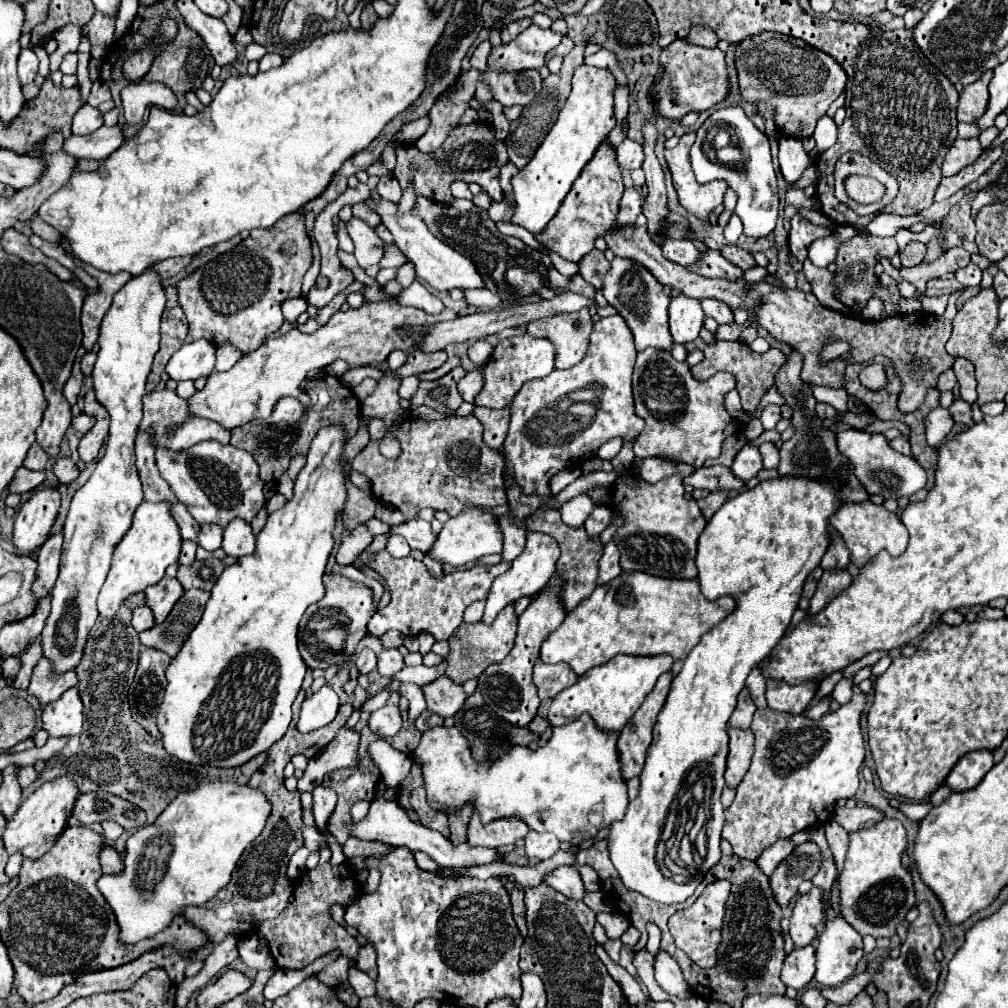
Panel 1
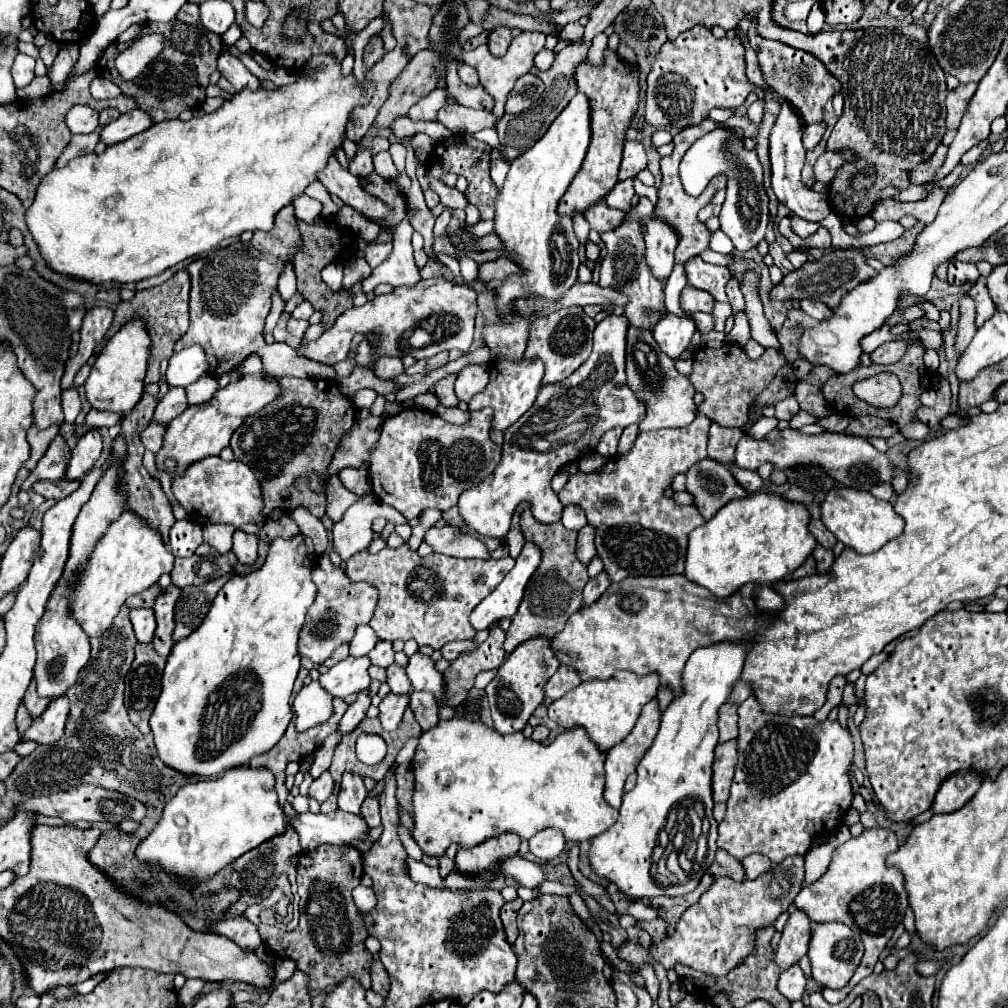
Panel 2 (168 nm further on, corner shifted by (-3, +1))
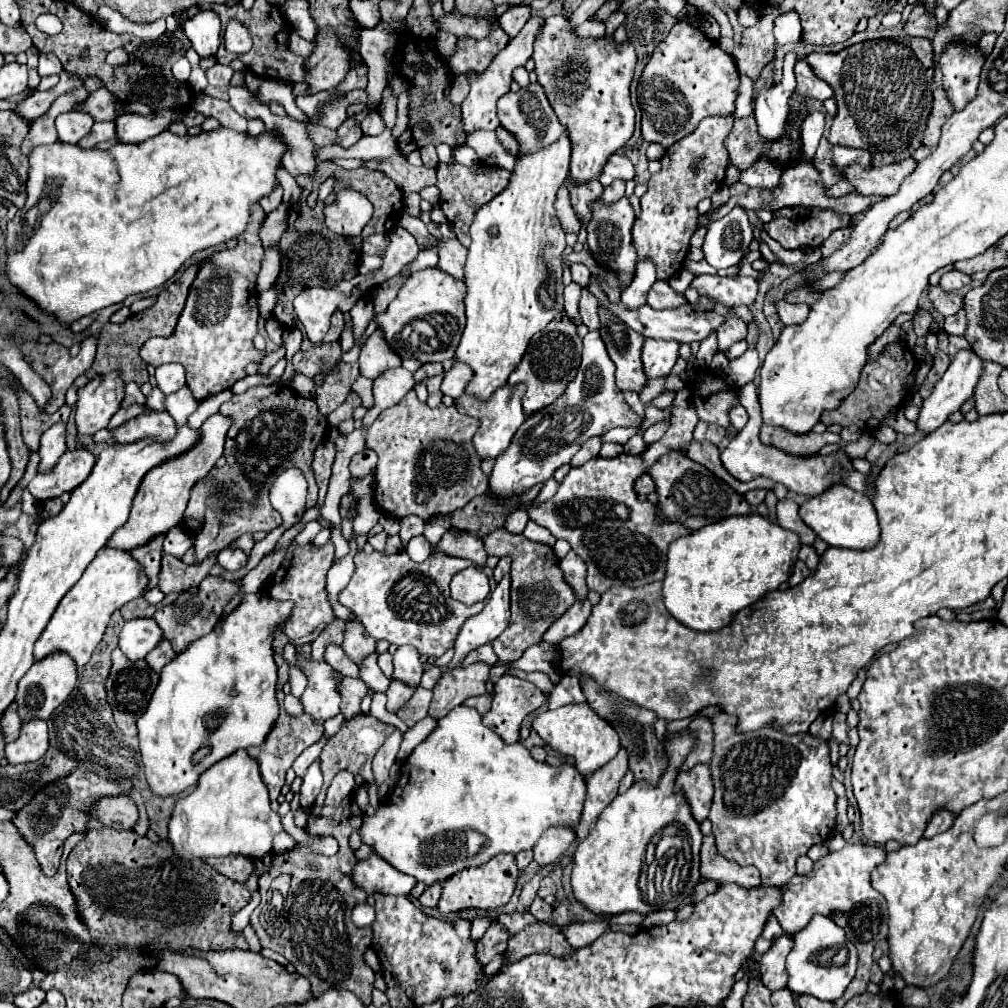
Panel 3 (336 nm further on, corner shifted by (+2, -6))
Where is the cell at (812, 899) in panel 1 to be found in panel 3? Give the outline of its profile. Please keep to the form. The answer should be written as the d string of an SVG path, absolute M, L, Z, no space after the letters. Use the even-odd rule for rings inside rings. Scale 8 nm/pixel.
M780 936L772 948L762 956L762 960L758 962L758 972L760 972L760 980L768 990L780 990L786 988L788 982L788 974L784 968L786 956L792 950L792 938L790 936Z

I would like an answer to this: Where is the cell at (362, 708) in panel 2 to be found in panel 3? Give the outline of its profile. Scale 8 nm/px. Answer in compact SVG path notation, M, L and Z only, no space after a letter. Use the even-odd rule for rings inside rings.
M340 676L338 682L340 682L340 696L342 696L340 710L344 718L350 720L360 712L360 700L368 692L368 686L364 686L360 678L346 678L346 676Z

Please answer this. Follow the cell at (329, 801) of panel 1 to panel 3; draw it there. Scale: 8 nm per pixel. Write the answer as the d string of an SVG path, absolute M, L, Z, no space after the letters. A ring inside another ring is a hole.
M320 760L312 762L310 768L306 770L304 778L302 778L302 788L300 788L300 806L302 808L310 808L322 788L322 772L320 772Z

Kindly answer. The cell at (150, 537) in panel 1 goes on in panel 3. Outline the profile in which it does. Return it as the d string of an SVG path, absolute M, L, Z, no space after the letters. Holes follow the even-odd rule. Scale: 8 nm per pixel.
M102 548L84 570L76 586L72 586L72 590L60 600L60 606L44 628L44 634L40 634L40 638L36 640L34 660L42 660L54 652L66 652L78 668L84 666L102 640L112 612L122 608L126 602L142 596L146 582L148 580L142 566L130 556L130 552Z

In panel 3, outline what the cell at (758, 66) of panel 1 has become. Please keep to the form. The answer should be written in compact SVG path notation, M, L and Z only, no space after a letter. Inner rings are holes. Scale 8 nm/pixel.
M806 60L796 62L796 82L798 82L798 86L796 86L794 94L802 96L802 98L826 100L826 98L830 98L834 94L832 88L810 70Z

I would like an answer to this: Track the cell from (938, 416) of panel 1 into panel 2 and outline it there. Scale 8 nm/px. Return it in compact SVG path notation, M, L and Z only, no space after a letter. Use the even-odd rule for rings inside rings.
M913 423L913 425L909 425L909 427L905 427L905 429L901 429L901 435L905 437L905 439L927 439L927 435L929 435L929 425L925 425L925 423Z

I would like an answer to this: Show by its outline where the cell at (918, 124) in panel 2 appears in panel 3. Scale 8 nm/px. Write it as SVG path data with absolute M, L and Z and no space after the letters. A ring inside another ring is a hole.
M910 36L860 42L838 54L812 52L806 62L832 86L838 102L830 144L872 152L872 166L900 162L920 148L924 124L932 110L932 58L932 42Z

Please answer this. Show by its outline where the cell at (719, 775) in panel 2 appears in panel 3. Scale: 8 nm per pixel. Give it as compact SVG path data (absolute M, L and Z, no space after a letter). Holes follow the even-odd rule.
M698 764L688 772L680 772L680 778L676 778L676 790L680 790L684 798L688 798L692 818L696 818L696 822L706 820L714 790L708 764Z

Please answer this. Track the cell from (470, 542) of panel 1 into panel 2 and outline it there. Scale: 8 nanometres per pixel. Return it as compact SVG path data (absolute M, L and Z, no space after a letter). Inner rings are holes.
M625 315L605 317L595 327L589 359L565 381L543 385L533 407L505 431L503 457L493 475L459 497L459 513L469 529L481 531L487 539L505 541L511 527L511 515L521 501L529 503L537 521L559 521L563 507L557 493L551 489L553 475L559 473L563 465L577 461L583 451L595 451L605 431L629 427L645 419L645 403L633 395L625 379L627 329L629 321Z

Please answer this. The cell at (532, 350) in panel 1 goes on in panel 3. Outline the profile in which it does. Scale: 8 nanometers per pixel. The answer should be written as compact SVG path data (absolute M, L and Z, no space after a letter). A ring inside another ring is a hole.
M506 384L506 386L498 388L488 402L478 402L472 396L460 396L456 408L462 414L468 414L468 416L474 416L480 420L478 432L474 434L474 448L476 448L476 454L480 454L480 460L498 458L510 446L512 436L516 434L520 424L526 420L526 416L522 412L522 394L524 394L524 386L508 386Z

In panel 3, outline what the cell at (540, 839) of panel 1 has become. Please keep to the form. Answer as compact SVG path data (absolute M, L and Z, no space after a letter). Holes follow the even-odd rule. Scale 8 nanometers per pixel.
M550 826L544 830L540 840L534 846L534 860L540 866L550 866L560 860L560 856L574 842L576 832L570 826Z

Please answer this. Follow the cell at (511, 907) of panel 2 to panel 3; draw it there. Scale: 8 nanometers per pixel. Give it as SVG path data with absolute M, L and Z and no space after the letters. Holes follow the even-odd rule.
M494 922L490 924L490 928L486 930L486 934L476 942L476 956L480 958L480 964L488 964L496 954L506 950L506 942L508 942L508 930Z

